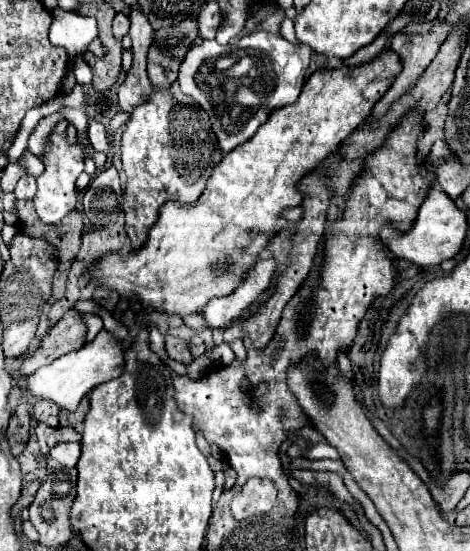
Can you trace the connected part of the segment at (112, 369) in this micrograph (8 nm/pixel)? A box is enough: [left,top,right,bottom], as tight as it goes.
[27,330,125,410]

